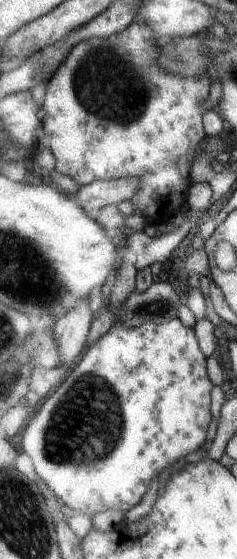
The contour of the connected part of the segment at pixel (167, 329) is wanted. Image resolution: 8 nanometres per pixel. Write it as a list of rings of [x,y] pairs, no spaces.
[[[173,318],[162,324],[145,322],[136,328],[117,322],[107,334],[87,347],[80,362],[71,370],[71,375],[57,387],[57,391],[39,409],[34,410],[30,422],[22,431],[20,450],[25,451],[31,457],[35,472],[43,483],[74,513],[93,517],[93,515],[97,515],[101,511],[107,511],[107,509],[128,511],[141,501],[141,497],[149,489],[149,481],[155,475],[165,468],[171,470],[176,467],[175,461],[177,459],[195,452],[198,447],[201,447],[207,441],[207,429],[209,429],[209,423],[211,423],[212,418],[211,391],[213,391],[213,387],[215,385],[213,385],[213,381],[209,379],[209,373],[207,373],[207,357],[203,355],[203,351],[199,347],[199,341],[195,337],[195,329],[193,327],[187,327],[178,318]]]

